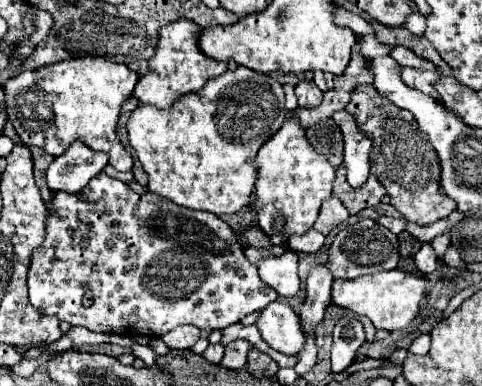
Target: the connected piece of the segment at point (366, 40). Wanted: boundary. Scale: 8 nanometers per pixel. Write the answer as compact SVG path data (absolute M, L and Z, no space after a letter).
M357 34L357 42L361 42L361 54L371 58L371 56L385 56L389 54L391 46L379 44L373 34Z

